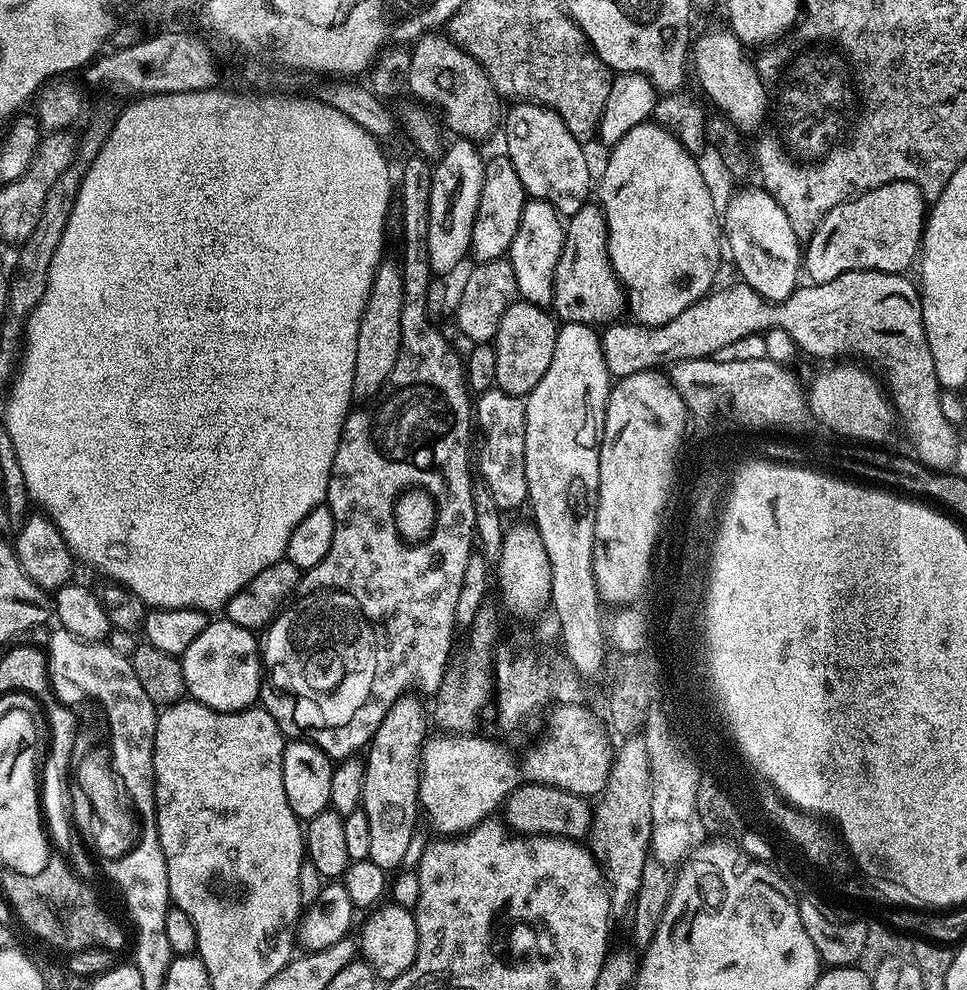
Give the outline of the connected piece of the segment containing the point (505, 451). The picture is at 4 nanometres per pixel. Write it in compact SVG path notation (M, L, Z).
M494 387L479 393L474 400L474 420L478 425L478 432L484 435L480 444L480 472L479 479L484 480L489 488L489 496L501 510L507 508L524 508L528 502L528 487L526 486L526 406L525 397L506 394L500 388Z

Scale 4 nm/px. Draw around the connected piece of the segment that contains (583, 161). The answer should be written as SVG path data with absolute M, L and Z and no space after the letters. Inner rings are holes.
M531 102L513 103L513 108L503 113L502 132L504 128L504 148L503 151L514 162L514 170L518 170L518 178L522 178L522 186L525 193L531 199L545 200L554 206L561 217L573 216L578 210L582 210L584 204L589 203L588 187L593 187L594 172L588 169L588 160L584 157L585 145L570 134L566 122L554 110L543 108L540 104Z

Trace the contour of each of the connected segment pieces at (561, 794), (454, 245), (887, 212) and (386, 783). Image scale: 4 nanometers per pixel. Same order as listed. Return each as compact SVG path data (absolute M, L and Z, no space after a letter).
M543 782L521 784L508 795L502 805L503 819L517 833L563 836L566 840L577 842L583 841L591 832L593 813L594 808L589 797L553 788L552 785Z
M463 138L453 139L453 144L450 143L443 149L439 159L432 164L432 181L430 182L430 226L426 226L426 250L428 251L428 264L432 268L433 273L437 277L444 278L447 277L447 272L452 272L460 263L463 262L464 256L466 257L471 253L472 250L472 231L474 230L474 218L476 217L476 211L478 210L478 198L482 198L482 178L484 177L484 166L486 163L485 157L480 157L480 152L475 143L470 140L465 140Z
M895 180L886 186L864 192L861 196L853 196L851 200L844 200L834 206L834 210L820 219L820 225L813 230L812 237L806 241L802 252L803 271L814 284L830 282L843 272L907 273L907 268L917 263L925 219L926 201L922 190L918 190L918 186L914 186L914 182L909 180Z
M410 694L400 695L399 698L392 703L390 710L386 710L386 714L382 718L382 722L378 726L378 730L372 735L372 742L366 749L366 759L364 760L364 789L362 790L362 807L366 818L370 818L370 854L368 859L374 862L374 866L381 868L386 874L391 873L393 870L399 869L402 865L405 857L406 849L409 848L411 835L414 834L414 830L418 825L418 819L416 815L421 815L422 807L420 805L420 766L422 763L422 757L424 754L424 746L426 741L429 739L430 731L430 716L426 711L426 704L419 700L419 695L410 696Z

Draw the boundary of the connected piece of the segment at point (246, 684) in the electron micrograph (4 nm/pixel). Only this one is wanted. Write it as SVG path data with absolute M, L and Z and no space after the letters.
M226 618L216 619L190 642L181 659L186 692L191 699L219 712L241 712L243 708L253 707L262 696L262 648L253 629L238 626Z

